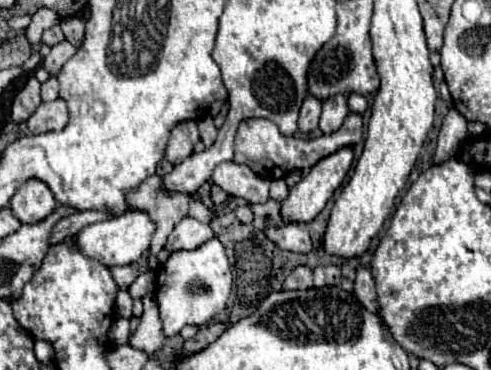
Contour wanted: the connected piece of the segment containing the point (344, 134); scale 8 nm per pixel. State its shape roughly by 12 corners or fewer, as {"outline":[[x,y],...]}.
{"outline":[[362,116],[312,140],[282,136],[266,118],[246,118],[234,162],[284,178],[362,140]]}

